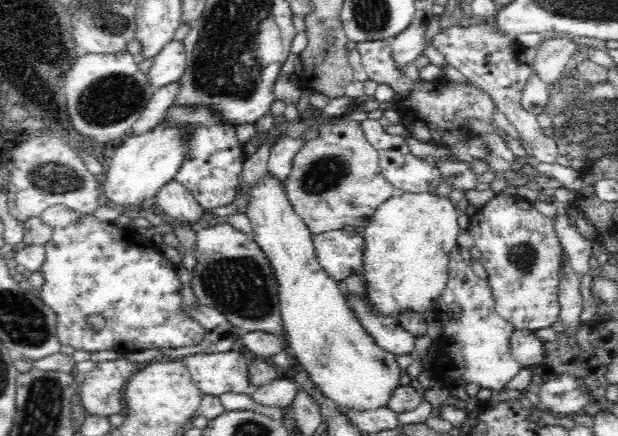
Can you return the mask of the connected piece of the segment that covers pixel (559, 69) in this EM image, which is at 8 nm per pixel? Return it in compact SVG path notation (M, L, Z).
M545 35L537 47L537 56L530 66L532 73L537 74L537 77L547 83L547 86L558 81L571 56L583 50L583 47L574 42L571 36Z

